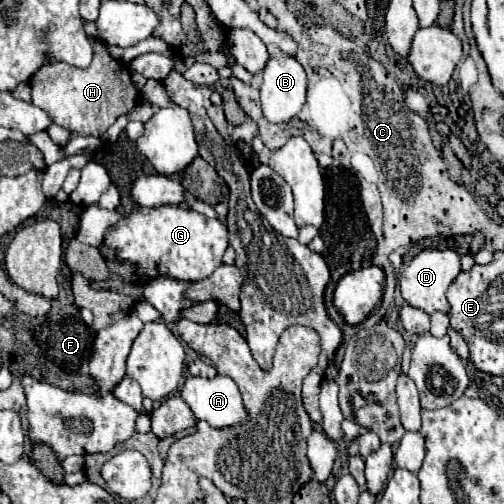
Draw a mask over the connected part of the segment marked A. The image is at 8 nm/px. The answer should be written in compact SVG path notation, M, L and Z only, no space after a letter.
M216 375L212 379L208 379L208 377L186 377L186 381L180 389L180 397L188 403L188 407L192 409L196 419L204 419L212 427L218 427L218 429L242 423L248 417L244 407L242 407L242 397L240 397L236 383L226 375Z

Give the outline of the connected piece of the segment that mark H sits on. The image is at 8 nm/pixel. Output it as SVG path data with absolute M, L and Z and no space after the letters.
M92 39L92 43L96 55L88 69L68 63L48 63L30 79L32 103L48 111L56 125L62 125L70 133L82 137L100 137L120 115L128 113L138 103L138 89L134 87L128 69L108 55L104 43L98 39Z

